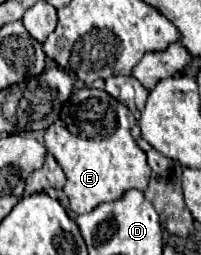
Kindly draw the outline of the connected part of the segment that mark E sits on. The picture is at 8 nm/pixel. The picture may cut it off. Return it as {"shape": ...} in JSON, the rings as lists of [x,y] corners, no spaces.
{"shape":[[[80,88],[62,106],[60,118],[46,130],[44,144],[68,178],[64,192],[72,212],[90,212],[102,202],[118,200],[132,188],[146,190],[152,170],[132,138],[134,121],[130,110],[104,90]]]}

